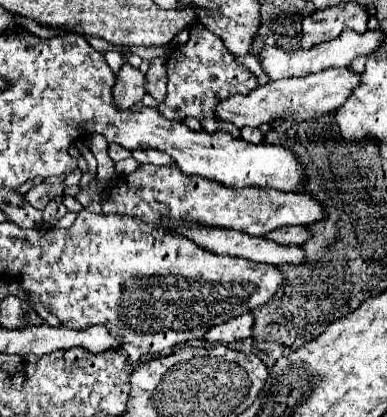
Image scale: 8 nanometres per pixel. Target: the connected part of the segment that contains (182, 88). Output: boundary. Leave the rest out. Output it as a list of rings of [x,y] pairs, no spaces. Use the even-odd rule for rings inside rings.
[[[196,24],[190,28],[190,36],[196,36],[198,40],[198,56],[190,58],[182,54],[182,62],[180,60],[170,60],[166,64],[168,70],[168,94],[166,100],[158,106],[158,112],[168,118],[168,120],[176,120],[182,122],[182,118],[186,116],[194,116],[202,122],[202,128],[206,128],[208,132],[216,132],[216,130],[226,130],[232,136],[240,136],[240,130],[234,124],[228,122],[220,122],[214,118],[214,110],[216,104],[222,98],[228,98],[232,94],[248,94],[252,92],[258,84],[256,84],[256,76],[242,66],[240,62],[236,62],[234,54],[228,52],[228,48],[222,44],[222,40],[218,40],[218,36],[210,36],[208,30],[204,30],[202,24]]]

